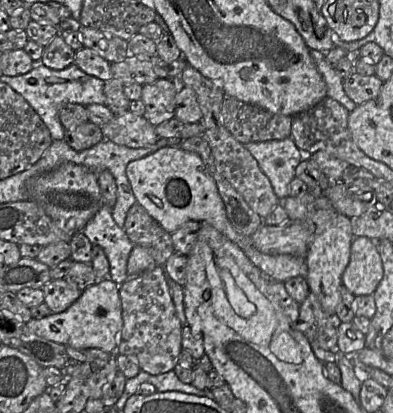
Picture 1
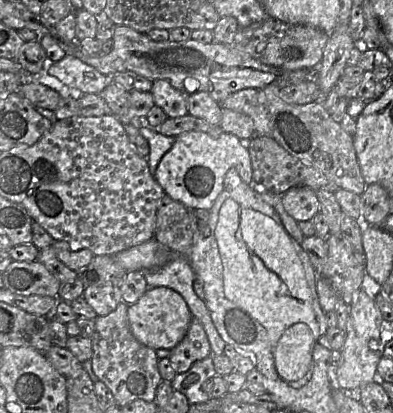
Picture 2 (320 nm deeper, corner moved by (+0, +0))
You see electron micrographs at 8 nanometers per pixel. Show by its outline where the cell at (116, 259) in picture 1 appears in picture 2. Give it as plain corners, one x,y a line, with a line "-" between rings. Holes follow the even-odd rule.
172,256
163,266
143,272
148,288
163,286
177,291
186,301
193,317
201,323
212,353
222,355
226,343
219,335
204,300
193,289
195,273
190,263
183,256

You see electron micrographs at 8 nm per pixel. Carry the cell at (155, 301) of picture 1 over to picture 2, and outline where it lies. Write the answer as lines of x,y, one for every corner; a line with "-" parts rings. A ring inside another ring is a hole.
193,317
186,335
175,347
170,350
168,359
177,373
184,373
188,371
195,362
202,360
209,355
211,355
211,349
206,332
204,331
199,320

